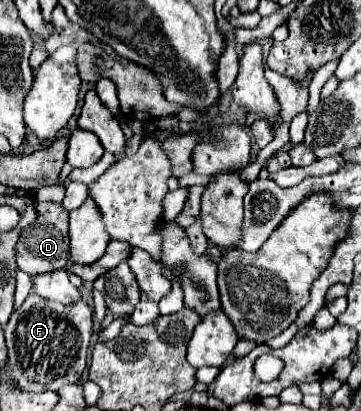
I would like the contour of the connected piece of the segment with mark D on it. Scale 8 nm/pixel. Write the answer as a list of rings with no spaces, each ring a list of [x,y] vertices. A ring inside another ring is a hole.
[[[37,202],[37,210],[37,222],[25,228],[17,242],[17,266],[29,276],[61,270],[69,262],[69,212],[61,202]]]

